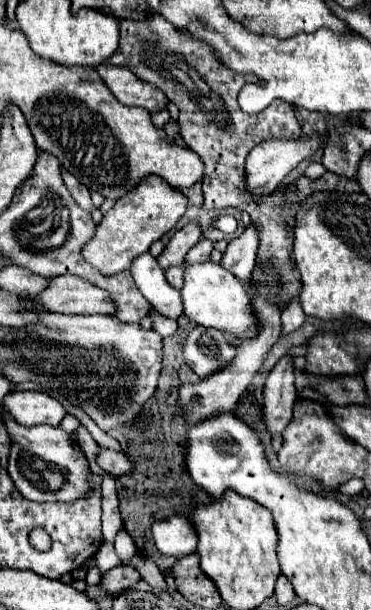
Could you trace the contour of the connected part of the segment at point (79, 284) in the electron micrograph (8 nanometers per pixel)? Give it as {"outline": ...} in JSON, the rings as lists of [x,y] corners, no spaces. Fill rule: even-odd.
{"outline":[[[73,274],[55,276],[33,302],[47,312],[59,314],[113,314],[115,304],[109,294]]]}

